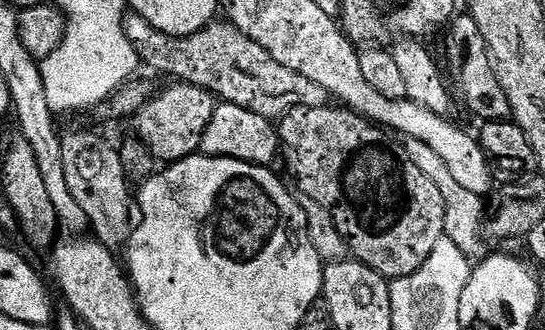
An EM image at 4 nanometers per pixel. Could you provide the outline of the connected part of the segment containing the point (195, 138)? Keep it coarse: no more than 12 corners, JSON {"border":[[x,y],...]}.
{"border":[[181,82],[132,120],[158,162],[201,149],[216,97]]}

